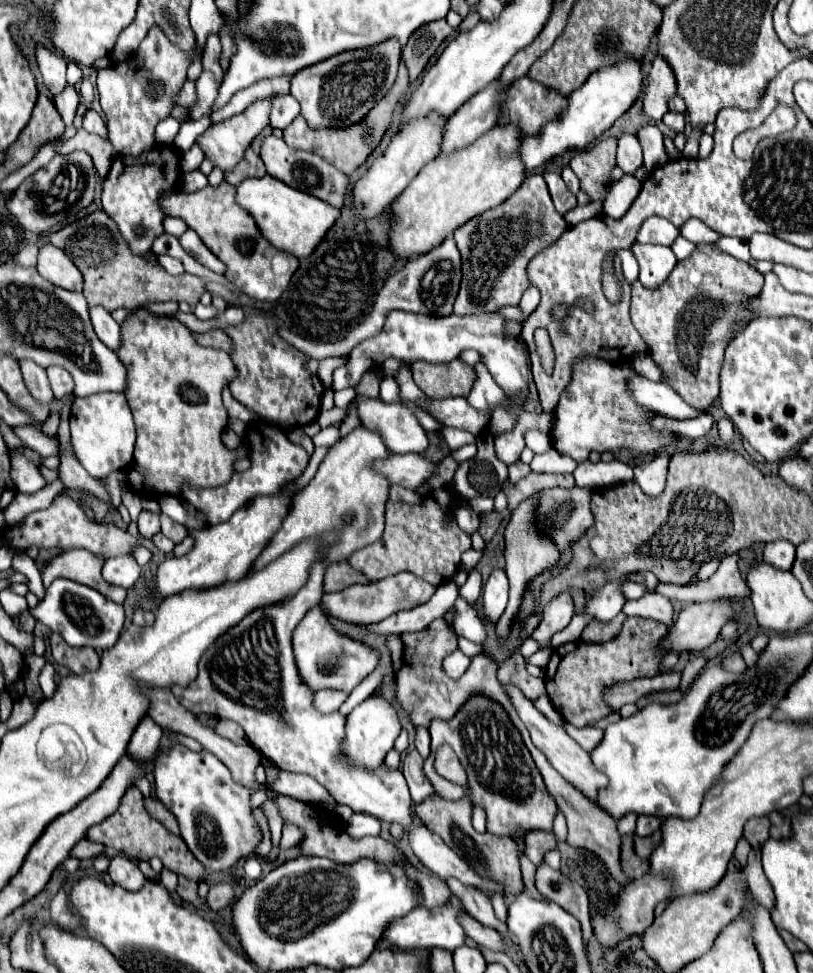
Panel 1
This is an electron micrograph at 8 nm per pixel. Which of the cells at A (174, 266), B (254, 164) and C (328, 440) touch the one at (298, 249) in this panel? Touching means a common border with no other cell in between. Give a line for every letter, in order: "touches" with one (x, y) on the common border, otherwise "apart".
A: apart
B: touches (251, 177)
C: apart

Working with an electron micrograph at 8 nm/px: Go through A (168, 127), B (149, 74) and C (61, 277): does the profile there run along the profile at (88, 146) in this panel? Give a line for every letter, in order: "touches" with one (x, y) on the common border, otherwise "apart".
A: apart
B: touches (112, 145)
C: apart

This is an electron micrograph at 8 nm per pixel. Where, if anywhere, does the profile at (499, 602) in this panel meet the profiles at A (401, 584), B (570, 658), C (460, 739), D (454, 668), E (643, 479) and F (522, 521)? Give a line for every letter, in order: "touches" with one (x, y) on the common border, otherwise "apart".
A: apart
B: apart
C: apart
D: apart
E: apart
F: touches (507, 595)

